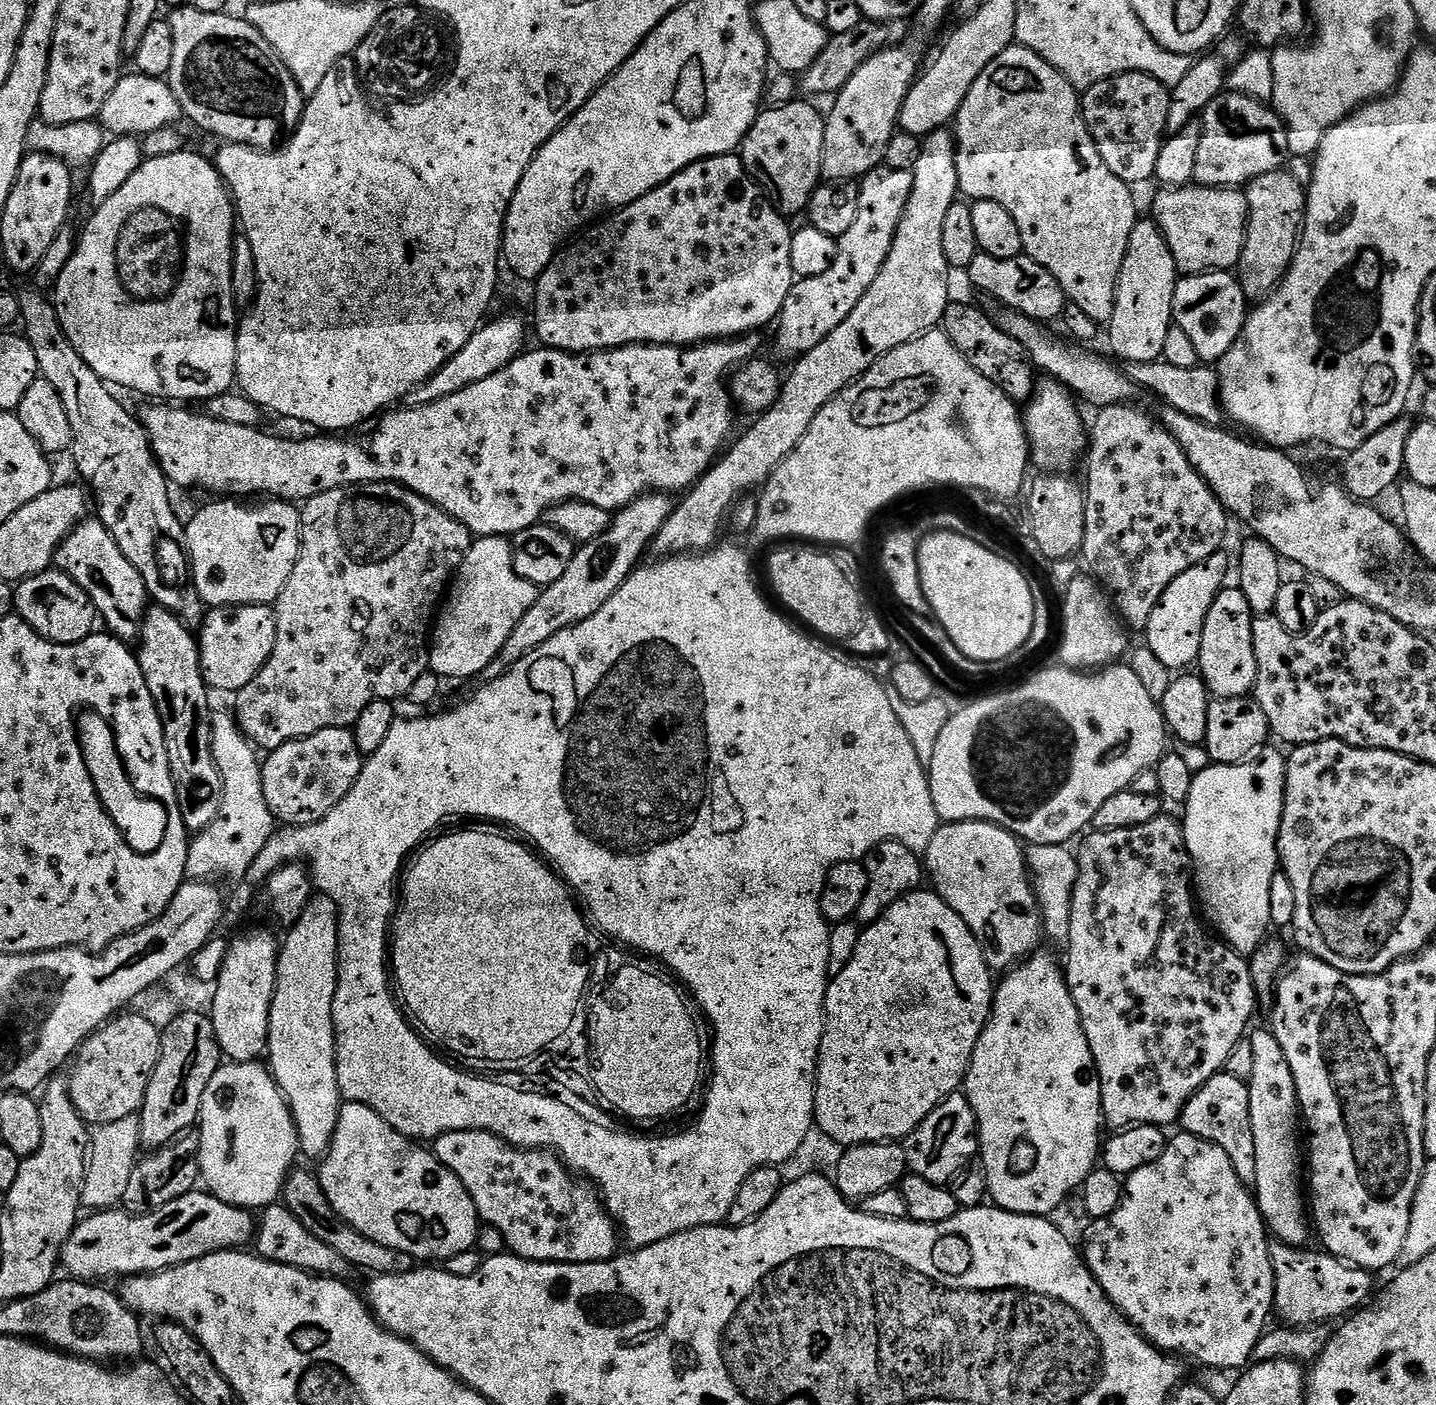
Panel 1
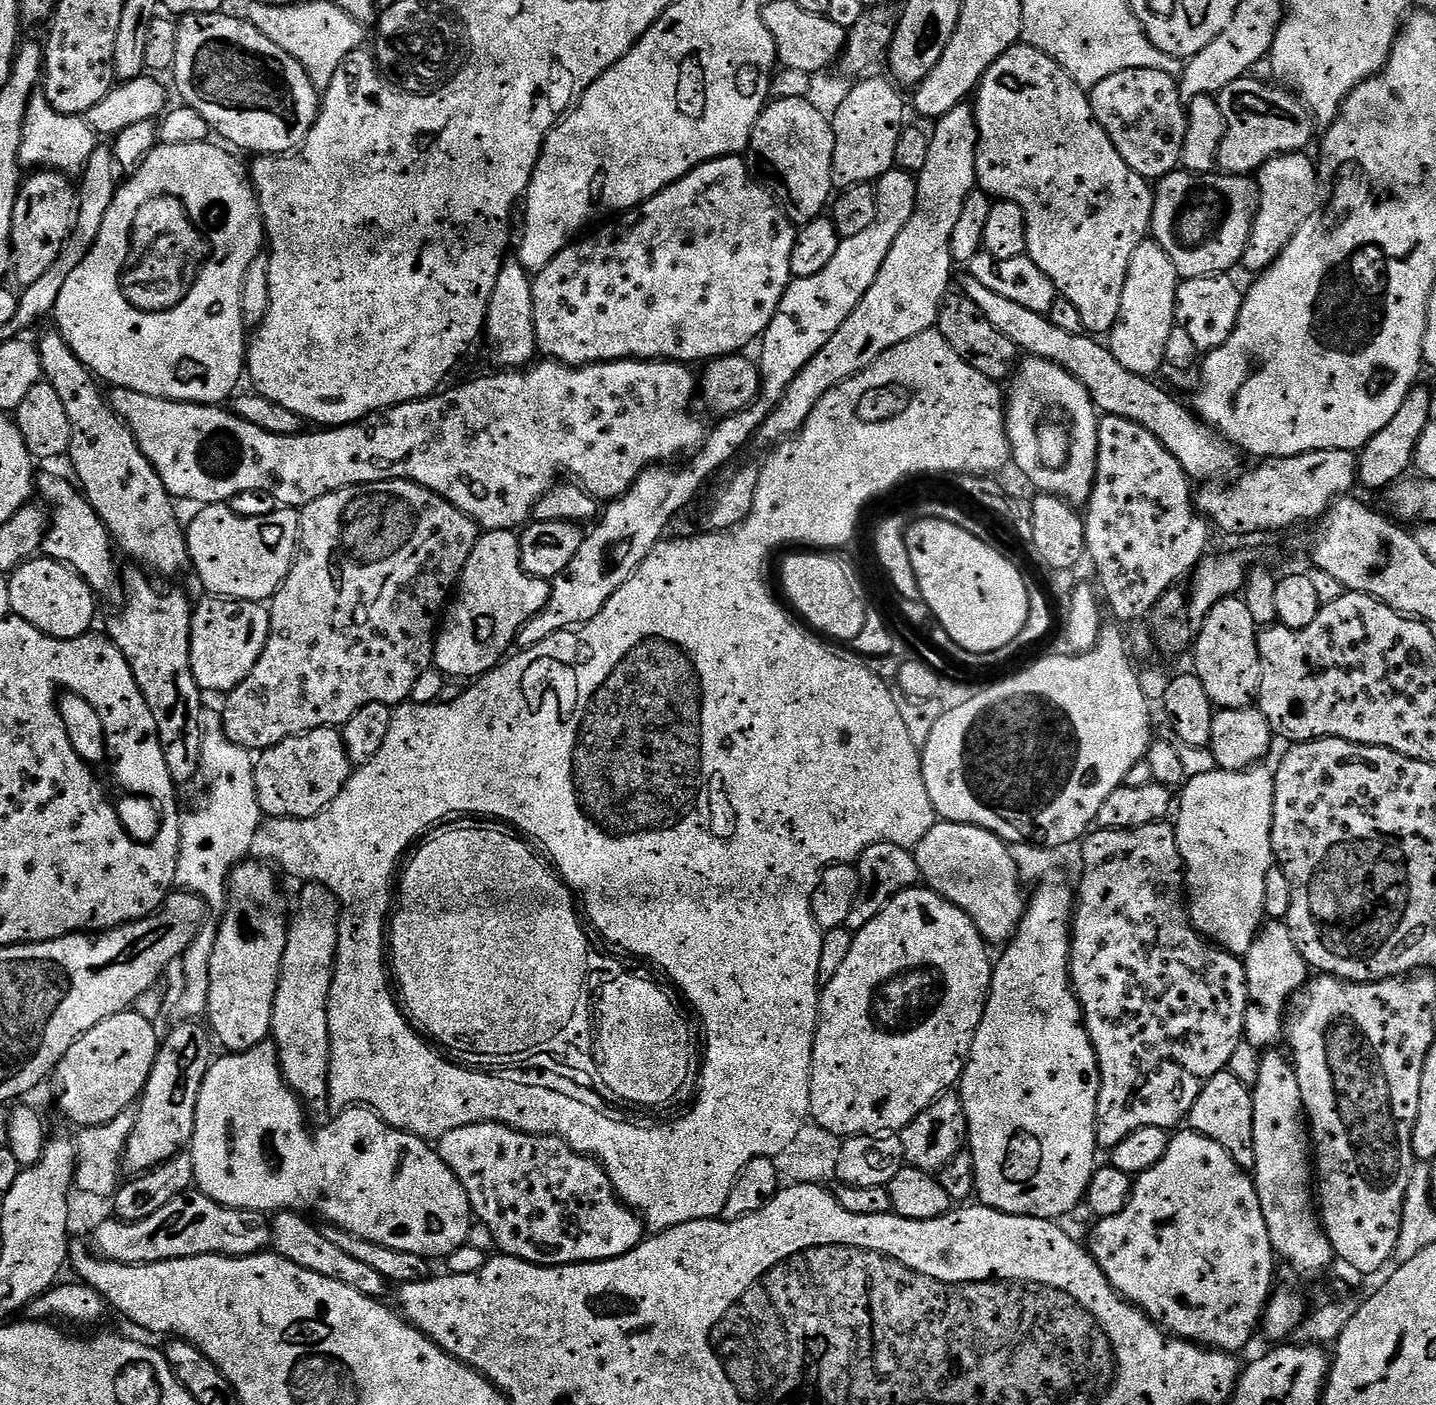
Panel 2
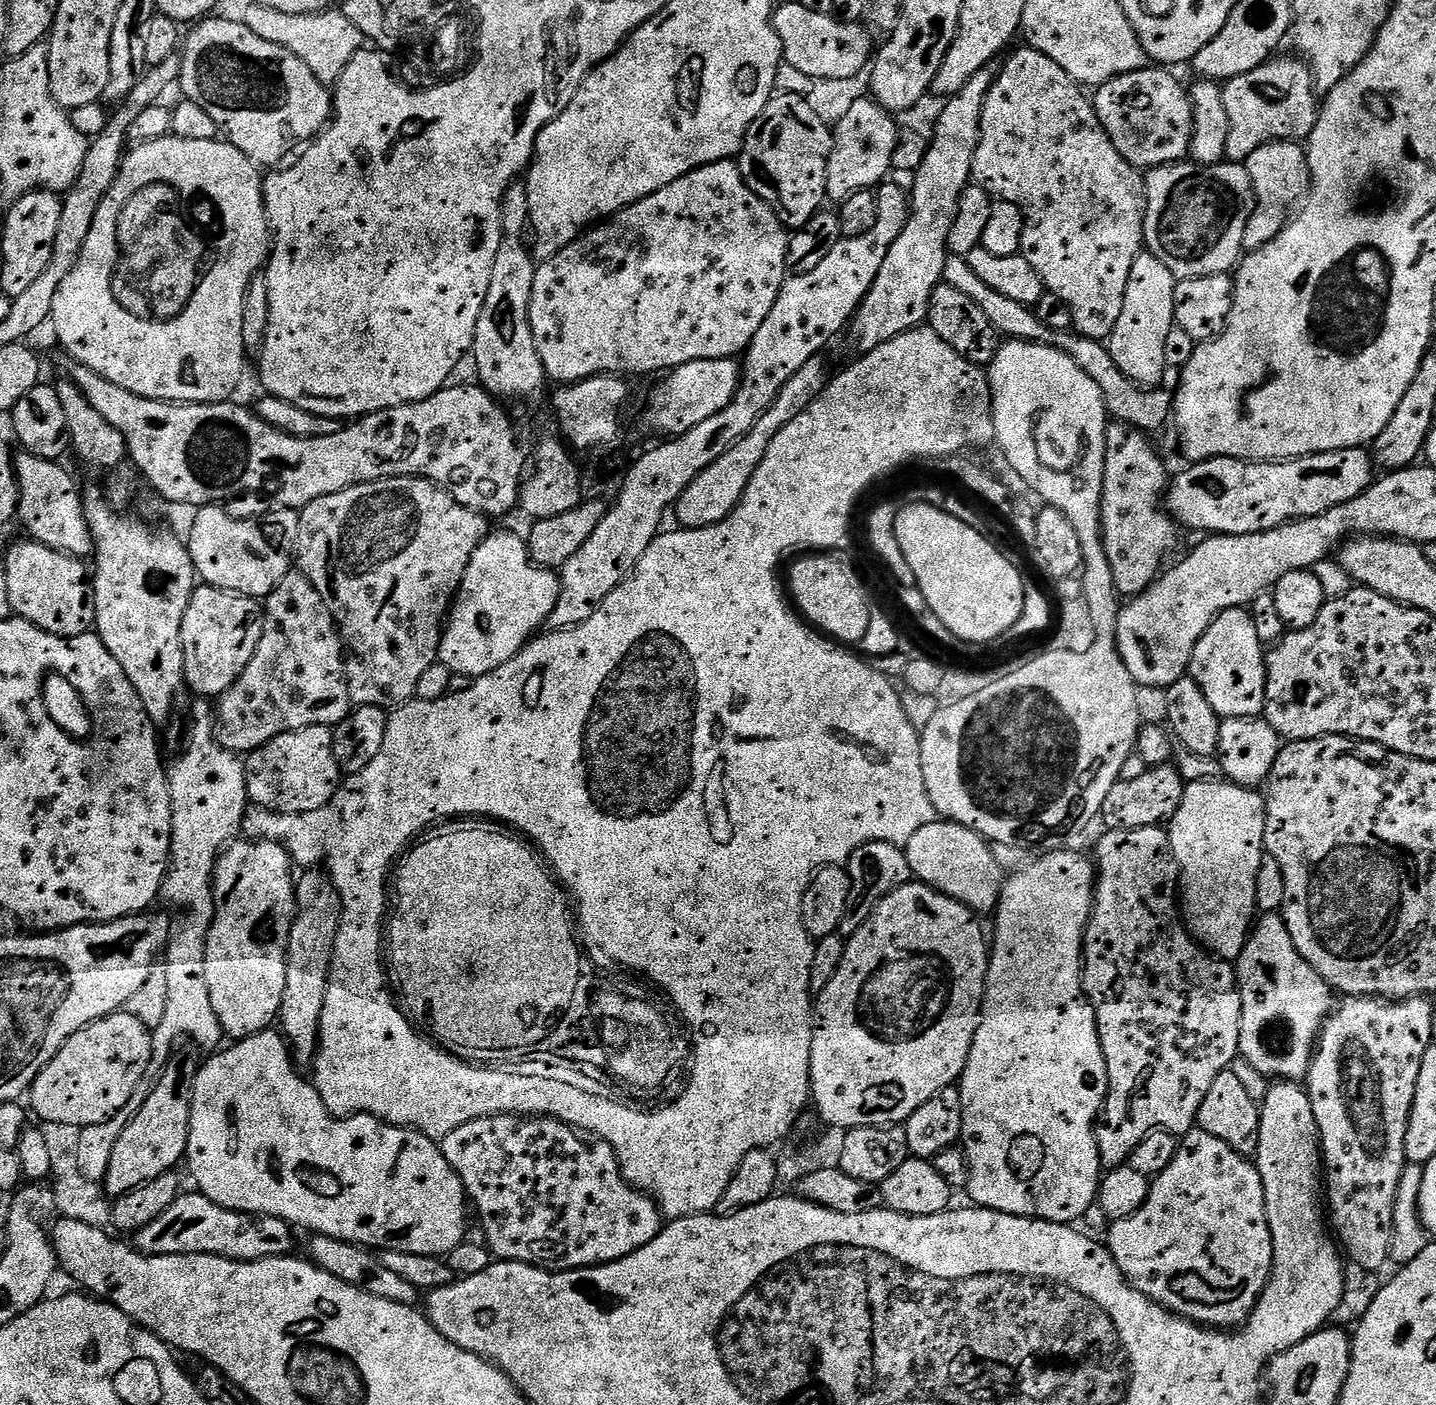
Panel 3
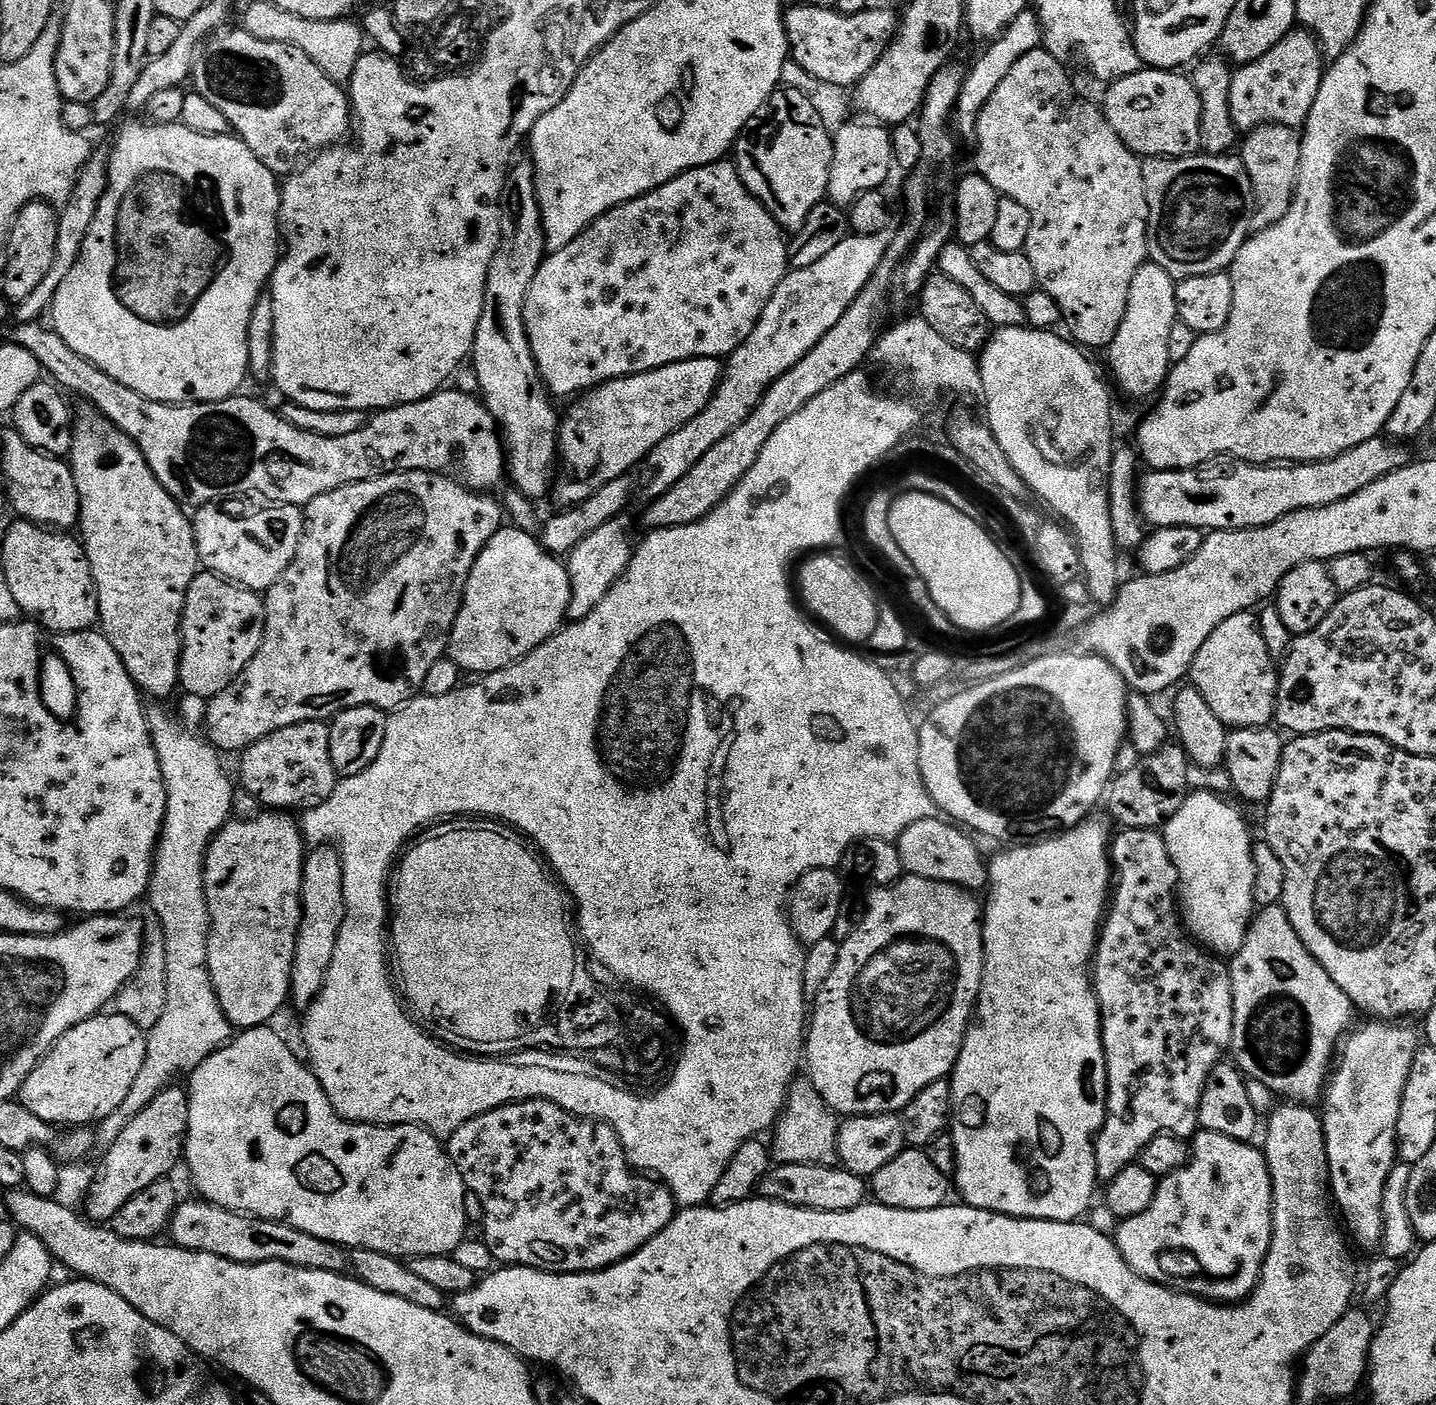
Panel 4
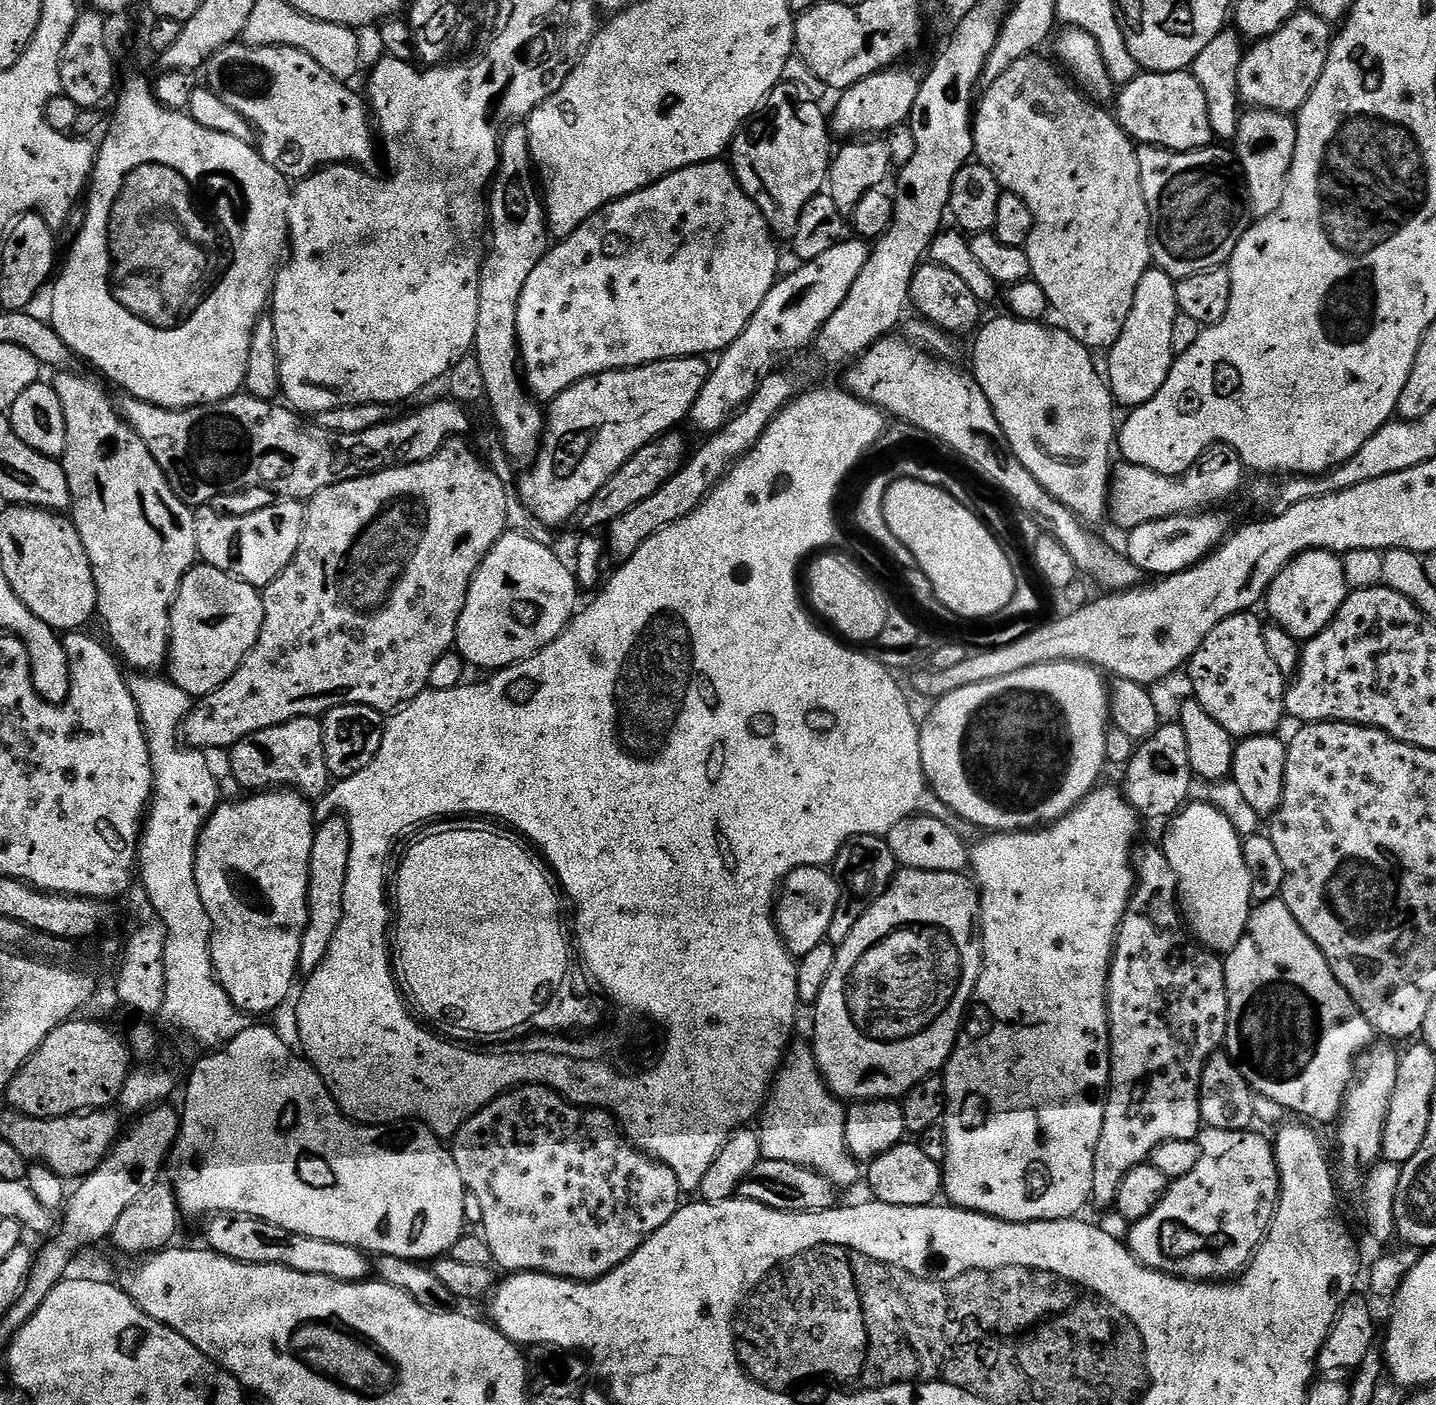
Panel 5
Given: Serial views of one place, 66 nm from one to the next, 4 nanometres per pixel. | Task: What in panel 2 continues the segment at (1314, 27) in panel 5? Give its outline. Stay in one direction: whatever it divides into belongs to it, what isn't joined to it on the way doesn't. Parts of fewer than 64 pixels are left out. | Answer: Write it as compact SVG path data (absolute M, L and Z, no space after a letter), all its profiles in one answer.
M1245 78L1230 82L1230 86L1218 94L1223 135L1216 148L1214 164L1221 173L1248 176L1275 156L1307 149L1308 128L1300 121L1302 105L1299 99L1287 87L1268 83L1272 82Z

